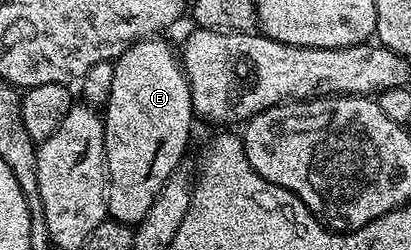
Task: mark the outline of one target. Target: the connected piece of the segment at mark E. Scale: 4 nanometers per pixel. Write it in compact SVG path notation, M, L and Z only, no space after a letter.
M162 37L141 39L131 44L113 61L112 93L104 105L104 149L106 150L106 210L118 223L136 225L152 209L156 193L164 189L168 177L183 166L186 146L190 143L190 126L196 123L190 86L176 58L176 51Z

